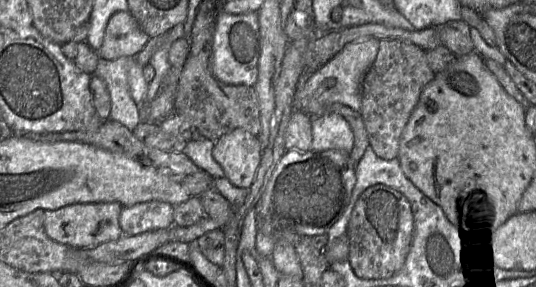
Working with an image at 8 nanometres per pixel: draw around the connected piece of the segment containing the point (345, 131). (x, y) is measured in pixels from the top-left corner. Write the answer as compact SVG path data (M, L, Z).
M337 113L311 117L312 147L314 151L338 150L350 155L354 135L346 120Z

